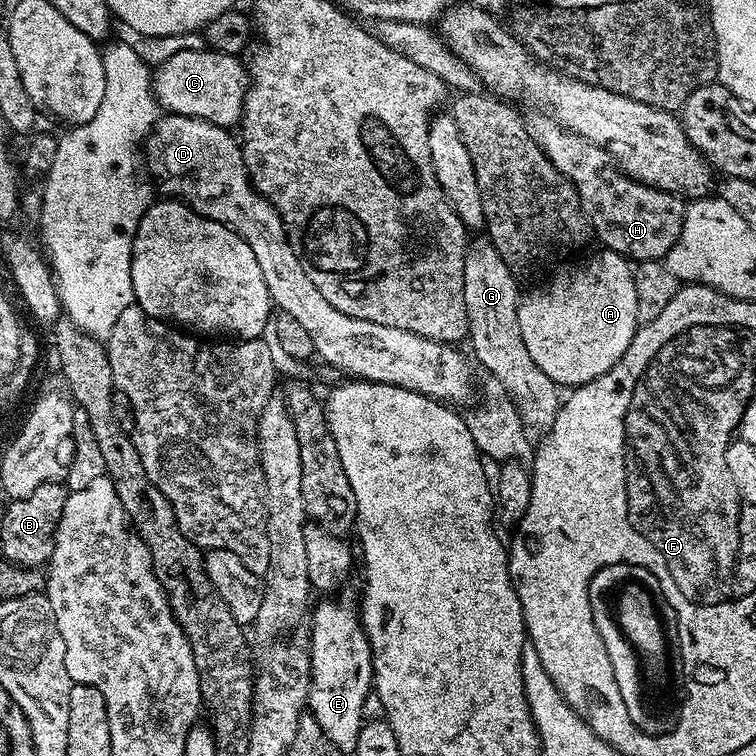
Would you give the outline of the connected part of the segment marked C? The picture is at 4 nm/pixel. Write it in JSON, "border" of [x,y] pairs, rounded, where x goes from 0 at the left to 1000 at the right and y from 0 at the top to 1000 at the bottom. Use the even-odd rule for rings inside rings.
{"border":[[[246,66],[228,71],[220,82],[205,86],[201,97],[201,122],[218,149],[230,153],[250,153],[278,161],[290,169],[311,171],[323,152],[323,131],[329,119],[328,93],[316,73],[276,66]]]}

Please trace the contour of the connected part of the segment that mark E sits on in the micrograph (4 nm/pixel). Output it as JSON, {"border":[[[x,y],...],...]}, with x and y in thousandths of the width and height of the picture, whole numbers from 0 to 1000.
{"border":[[[429,791],[413,810],[413,911],[407,914],[406,940],[426,960],[426,971],[442,981],[442,987],[452,997],[470,996],[474,987],[474,966],[483,958],[480,929],[487,915],[493,914],[492,903],[492,861],[487,841],[481,837],[481,824],[476,820],[474,799],[467,794],[444,794],[450,791]]]}

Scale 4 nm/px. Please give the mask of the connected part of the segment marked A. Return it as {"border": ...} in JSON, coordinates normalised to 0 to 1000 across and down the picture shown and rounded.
{"border":[[[792,331],[784,339],[778,339],[774,344],[767,344],[763,349],[757,349],[753,354],[741,354],[721,376],[714,376],[710,381],[704,381],[698,388],[687,393],[688,403],[685,405],[685,437],[690,442],[690,452],[696,458],[696,468],[701,468],[701,474],[706,474],[706,484],[712,484],[712,489],[717,489],[717,495],[722,495],[722,500],[728,500],[737,511],[766,511],[780,505],[786,500],[791,500],[796,495],[802,495],[812,484],[812,479],[817,479],[817,474],[823,474],[823,468],[828,468],[828,458],[833,458],[833,452],[839,447],[841,435],[847,429],[844,421],[844,389],[839,385],[839,358],[837,351],[831,340],[820,339],[815,333],[803,331]]]}

